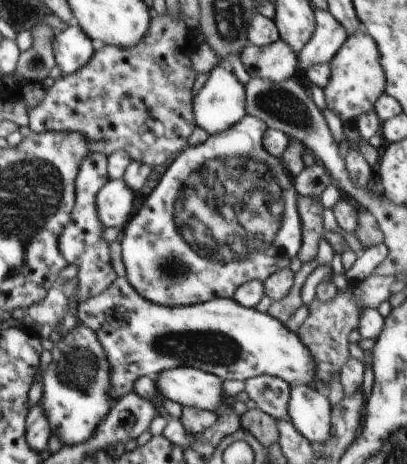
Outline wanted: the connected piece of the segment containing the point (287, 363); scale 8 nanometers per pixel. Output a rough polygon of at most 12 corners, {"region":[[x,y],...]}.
{"region":[[126,277],[81,301],[112,370],[316,384],[280,320],[235,299],[166,307]]}

